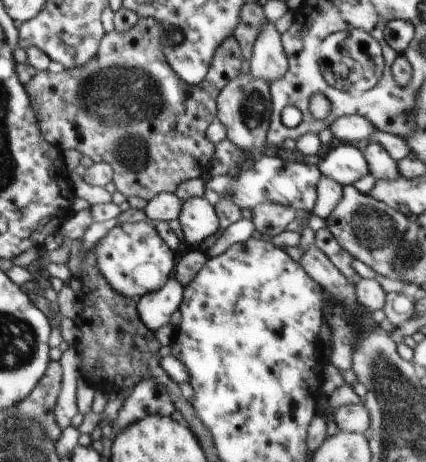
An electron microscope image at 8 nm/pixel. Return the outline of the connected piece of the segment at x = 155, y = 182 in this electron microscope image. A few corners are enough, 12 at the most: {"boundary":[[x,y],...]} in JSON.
{"boundary":[[155,20],[24,85],[41,136],[150,201],[209,173],[234,36],[175,79]]}

